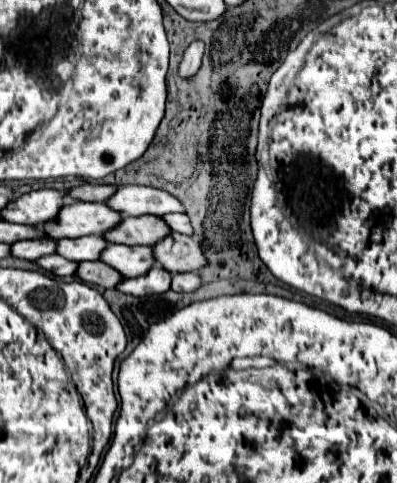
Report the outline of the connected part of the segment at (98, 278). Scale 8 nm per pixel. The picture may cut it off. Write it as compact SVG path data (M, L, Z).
M83 261L77 265L75 279L105 287L105 289L113 289L121 279L121 275L115 273L115 269L111 269L109 265L101 265L101 261Z

